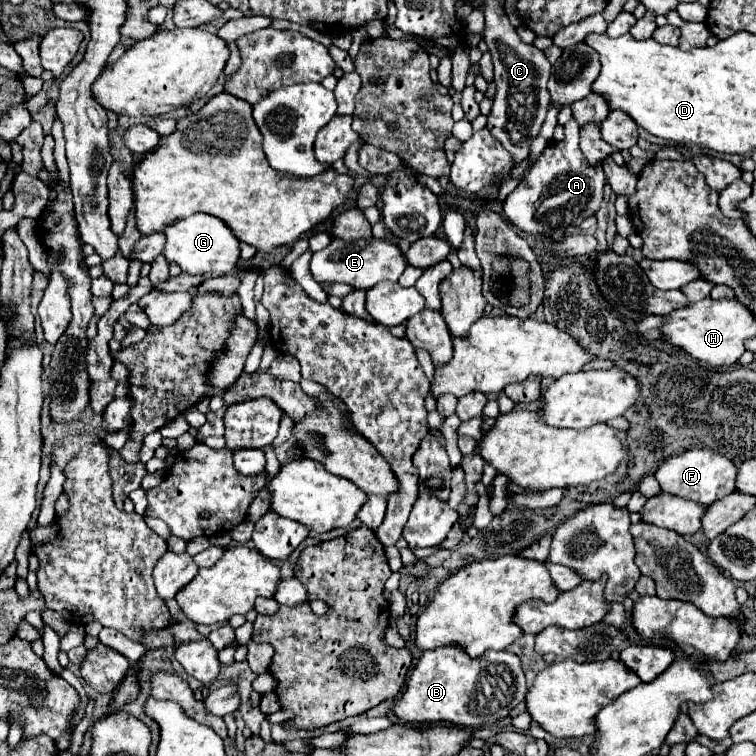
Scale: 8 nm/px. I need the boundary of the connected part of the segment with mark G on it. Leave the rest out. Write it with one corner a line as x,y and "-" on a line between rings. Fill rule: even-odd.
193,214
183,218
163,230
165,234
165,250
163,256
169,264
181,266
185,274
229,274
239,262
239,240
231,234
231,230
217,218
209,214

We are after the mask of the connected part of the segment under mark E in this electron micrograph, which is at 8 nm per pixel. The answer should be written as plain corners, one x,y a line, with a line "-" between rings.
333,238
325,250
315,252
311,258
311,274
319,284
343,282
357,290
369,290
371,286
375,286
377,282
383,282
383,280
397,282
399,276
403,274
405,266
407,266
407,262
405,262
401,250
397,248
397,244
391,240
379,240
379,238
369,238
369,240
363,238
357,242

